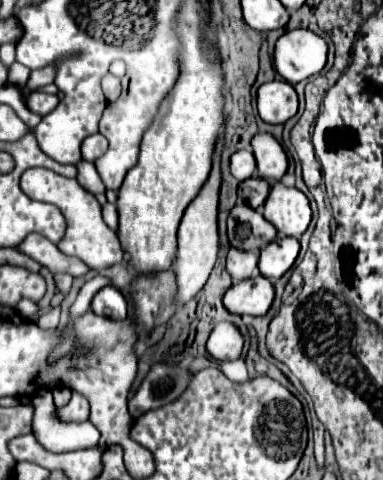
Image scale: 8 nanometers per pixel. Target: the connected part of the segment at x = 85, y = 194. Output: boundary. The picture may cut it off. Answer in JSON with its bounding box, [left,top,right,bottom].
[22,168,122,272]

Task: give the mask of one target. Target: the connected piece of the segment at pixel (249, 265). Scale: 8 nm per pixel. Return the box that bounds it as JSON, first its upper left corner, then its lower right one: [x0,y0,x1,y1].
[226,248,258,282]

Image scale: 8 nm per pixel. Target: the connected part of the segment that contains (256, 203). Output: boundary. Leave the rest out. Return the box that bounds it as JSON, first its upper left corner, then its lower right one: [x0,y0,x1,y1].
[238,176,270,208]

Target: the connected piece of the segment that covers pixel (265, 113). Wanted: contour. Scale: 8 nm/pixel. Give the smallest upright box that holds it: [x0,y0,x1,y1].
[258,80,298,124]

